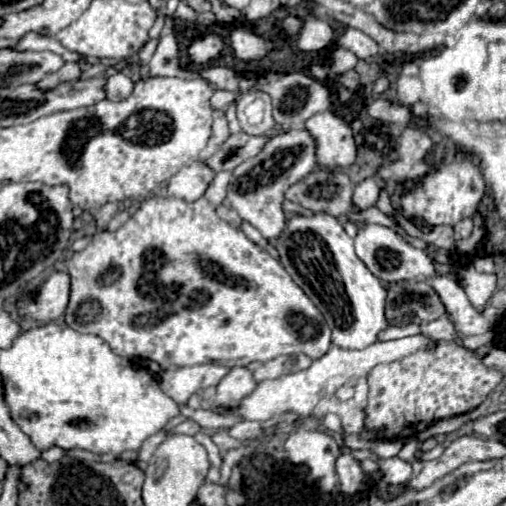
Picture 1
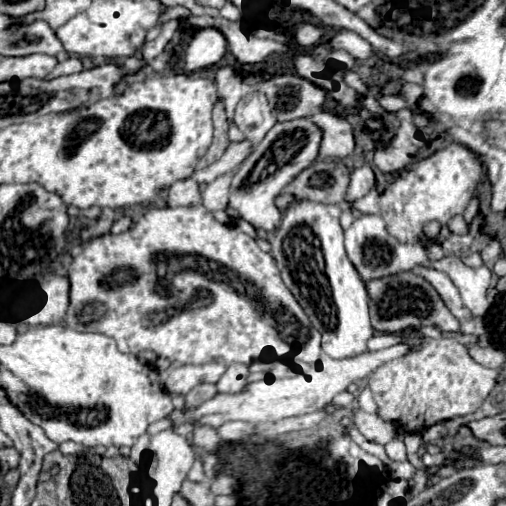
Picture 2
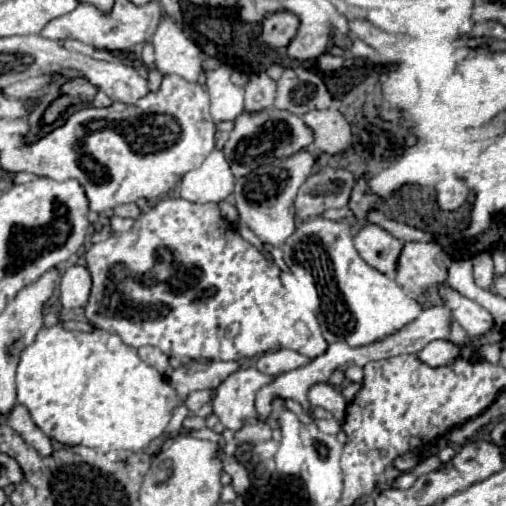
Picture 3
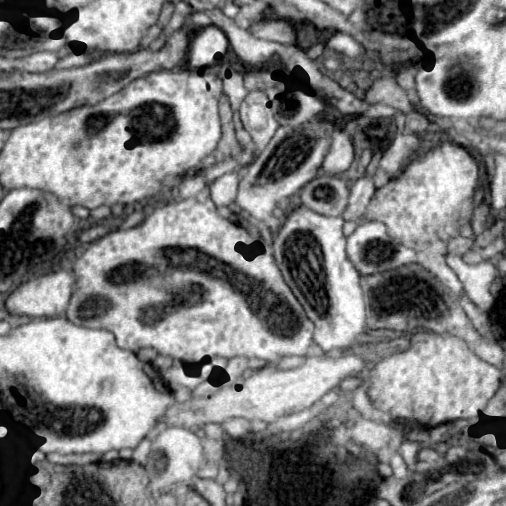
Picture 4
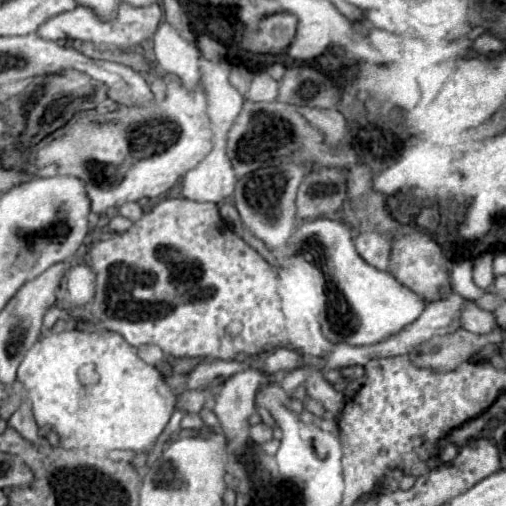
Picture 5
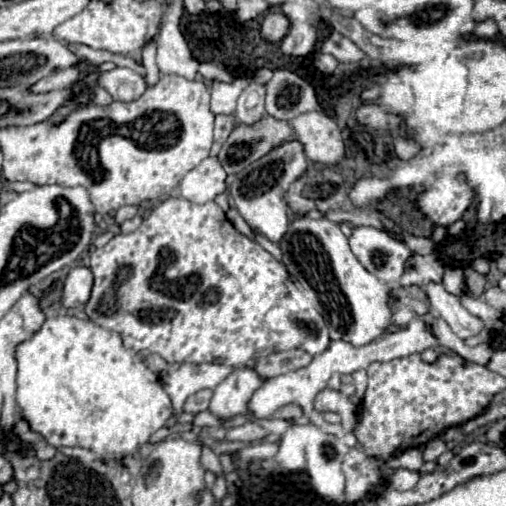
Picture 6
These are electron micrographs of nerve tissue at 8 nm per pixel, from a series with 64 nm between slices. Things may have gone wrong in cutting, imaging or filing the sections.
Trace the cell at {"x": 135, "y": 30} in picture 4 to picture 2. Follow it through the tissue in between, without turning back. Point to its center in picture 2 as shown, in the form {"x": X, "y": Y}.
{"x": 113, "y": 26}

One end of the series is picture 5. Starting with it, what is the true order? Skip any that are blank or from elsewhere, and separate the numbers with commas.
5, 3, 6, 1, 2, 4

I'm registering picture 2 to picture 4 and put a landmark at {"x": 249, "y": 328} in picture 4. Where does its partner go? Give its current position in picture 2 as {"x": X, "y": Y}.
{"x": 254, "y": 334}

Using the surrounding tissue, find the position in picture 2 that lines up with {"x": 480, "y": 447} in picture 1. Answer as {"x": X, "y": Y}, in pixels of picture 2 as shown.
{"x": 482, "y": 451}

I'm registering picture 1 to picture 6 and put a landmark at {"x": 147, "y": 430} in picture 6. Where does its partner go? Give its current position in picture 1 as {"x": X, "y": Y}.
{"x": 152, "y": 430}

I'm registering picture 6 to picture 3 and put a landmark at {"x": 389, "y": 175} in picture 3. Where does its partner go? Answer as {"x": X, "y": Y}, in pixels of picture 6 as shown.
{"x": 383, "y": 181}

